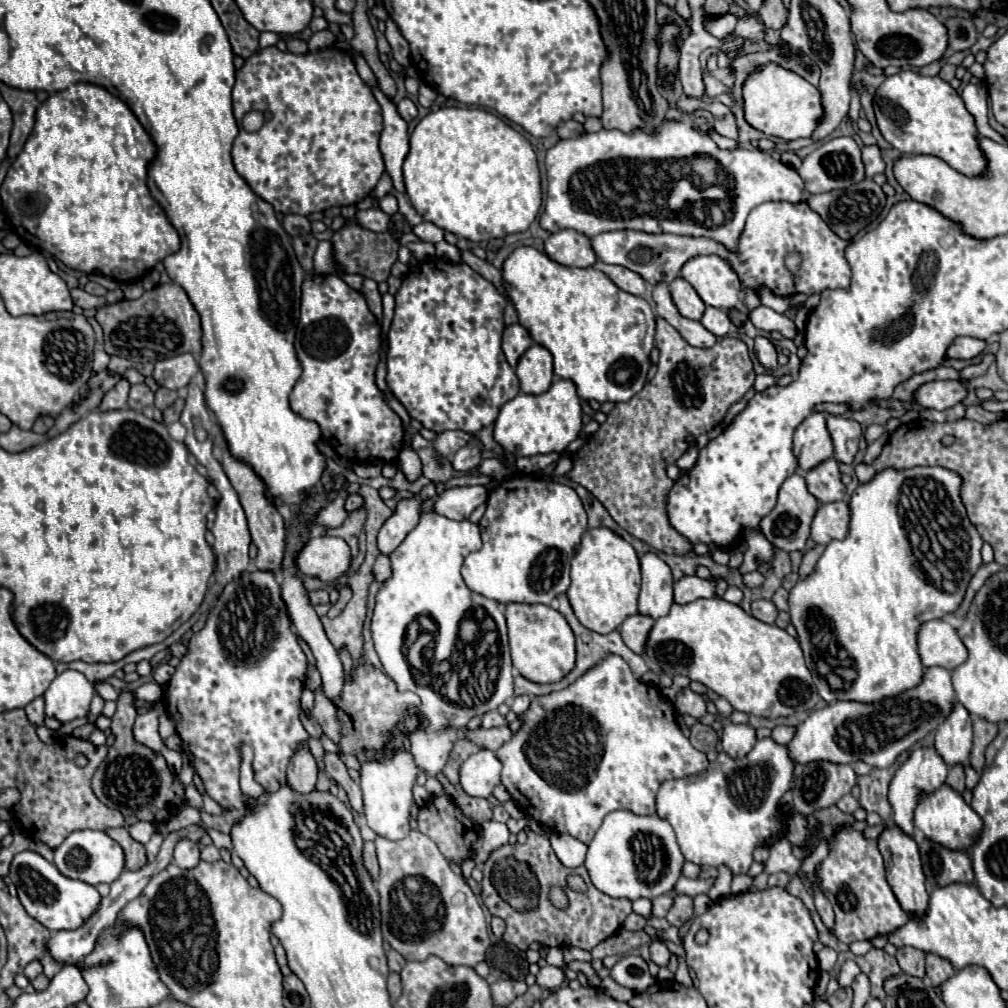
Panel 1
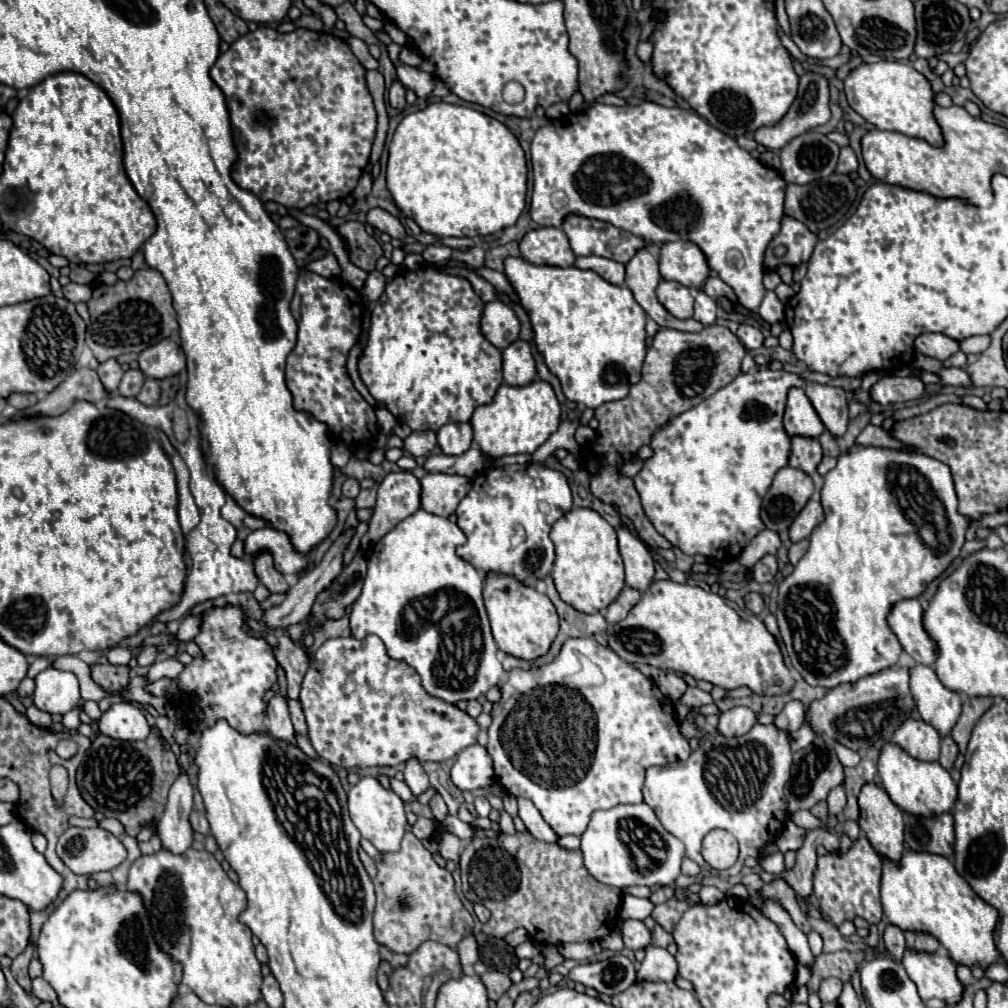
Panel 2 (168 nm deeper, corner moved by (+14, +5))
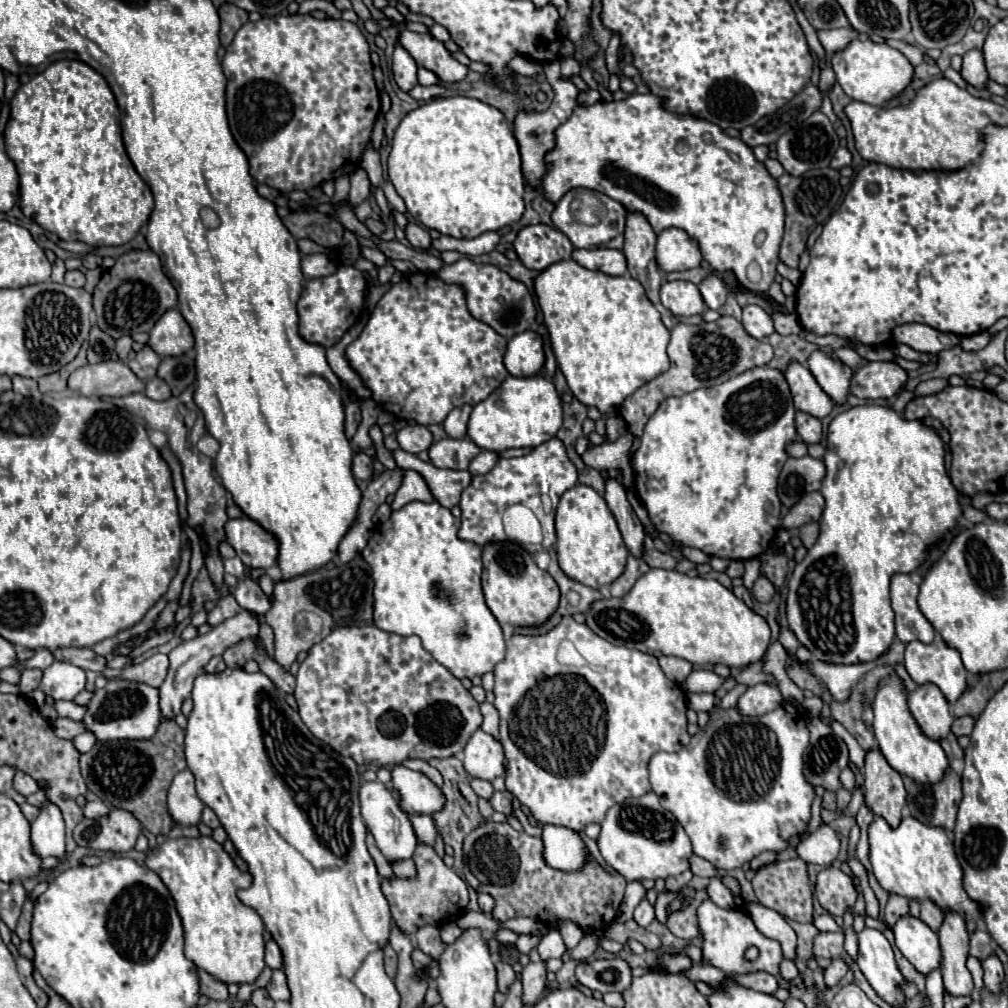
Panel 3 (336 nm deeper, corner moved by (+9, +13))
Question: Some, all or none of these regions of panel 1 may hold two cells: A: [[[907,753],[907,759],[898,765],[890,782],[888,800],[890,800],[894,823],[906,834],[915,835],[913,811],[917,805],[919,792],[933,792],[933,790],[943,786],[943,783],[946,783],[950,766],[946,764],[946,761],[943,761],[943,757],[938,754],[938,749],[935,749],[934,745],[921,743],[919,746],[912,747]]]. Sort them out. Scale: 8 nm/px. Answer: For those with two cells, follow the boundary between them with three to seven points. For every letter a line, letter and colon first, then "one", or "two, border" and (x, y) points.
A: one

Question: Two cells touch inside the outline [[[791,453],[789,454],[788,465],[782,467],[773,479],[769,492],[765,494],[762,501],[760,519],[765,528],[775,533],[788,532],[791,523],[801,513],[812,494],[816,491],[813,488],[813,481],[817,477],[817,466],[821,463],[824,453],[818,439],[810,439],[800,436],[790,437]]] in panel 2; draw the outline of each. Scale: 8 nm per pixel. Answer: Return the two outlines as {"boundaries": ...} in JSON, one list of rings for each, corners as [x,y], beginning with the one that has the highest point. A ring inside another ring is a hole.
{"boundaries":[[[[793,436],[790,439],[791,453],[788,465],[804,471],[806,475],[817,477],[817,466],[824,456],[819,440],[800,436]]],[[[790,465],[777,471],[762,501],[760,519],[765,528],[778,534],[788,532],[791,523],[816,491],[813,481],[814,477]]]]}

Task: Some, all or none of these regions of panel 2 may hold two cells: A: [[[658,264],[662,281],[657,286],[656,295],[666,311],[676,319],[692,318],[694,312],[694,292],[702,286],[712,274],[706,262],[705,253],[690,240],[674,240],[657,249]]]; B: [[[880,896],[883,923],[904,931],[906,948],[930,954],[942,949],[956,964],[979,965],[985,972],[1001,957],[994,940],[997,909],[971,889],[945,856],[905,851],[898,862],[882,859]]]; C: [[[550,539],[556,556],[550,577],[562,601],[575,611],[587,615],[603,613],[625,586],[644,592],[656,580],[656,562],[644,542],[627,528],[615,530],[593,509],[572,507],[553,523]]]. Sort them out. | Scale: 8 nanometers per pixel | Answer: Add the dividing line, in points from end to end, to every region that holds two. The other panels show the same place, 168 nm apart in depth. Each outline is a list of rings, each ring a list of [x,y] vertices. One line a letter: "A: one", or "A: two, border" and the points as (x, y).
A: two, border (662, 279), (676, 280), (694, 291)
B: two, border (904, 932), (906, 930), (927, 932), (938, 942), (941, 948)
C: two, border (616, 530), (617, 545), (624, 568), (624, 583), (626, 585)

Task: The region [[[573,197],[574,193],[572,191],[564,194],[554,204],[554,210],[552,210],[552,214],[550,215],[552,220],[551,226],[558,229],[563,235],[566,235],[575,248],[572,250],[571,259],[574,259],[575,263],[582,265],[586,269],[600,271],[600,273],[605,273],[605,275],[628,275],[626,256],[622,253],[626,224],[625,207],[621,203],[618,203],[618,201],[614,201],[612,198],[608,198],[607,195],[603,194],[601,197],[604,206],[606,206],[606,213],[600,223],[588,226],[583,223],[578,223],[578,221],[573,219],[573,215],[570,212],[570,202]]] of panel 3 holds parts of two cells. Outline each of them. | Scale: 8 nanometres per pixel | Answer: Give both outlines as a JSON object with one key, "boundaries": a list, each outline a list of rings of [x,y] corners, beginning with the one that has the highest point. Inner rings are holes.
{"boundaries":[[[[570,191],[554,204],[554,210],[550,215],[551,226],[566,235],[574,248],[622,250],[626,224],[625,207],[603,194],[601,197],[604,206],[606,206],[606,213],[600,223],[588,226],[573,219],[570,212],[570,202],[573,197],[574,193]]],[[[592,248],[572,250],[571,259],[586,269],[600,271],[605,275],[625,276],[627,272],[626,256],[619,249]]]]}

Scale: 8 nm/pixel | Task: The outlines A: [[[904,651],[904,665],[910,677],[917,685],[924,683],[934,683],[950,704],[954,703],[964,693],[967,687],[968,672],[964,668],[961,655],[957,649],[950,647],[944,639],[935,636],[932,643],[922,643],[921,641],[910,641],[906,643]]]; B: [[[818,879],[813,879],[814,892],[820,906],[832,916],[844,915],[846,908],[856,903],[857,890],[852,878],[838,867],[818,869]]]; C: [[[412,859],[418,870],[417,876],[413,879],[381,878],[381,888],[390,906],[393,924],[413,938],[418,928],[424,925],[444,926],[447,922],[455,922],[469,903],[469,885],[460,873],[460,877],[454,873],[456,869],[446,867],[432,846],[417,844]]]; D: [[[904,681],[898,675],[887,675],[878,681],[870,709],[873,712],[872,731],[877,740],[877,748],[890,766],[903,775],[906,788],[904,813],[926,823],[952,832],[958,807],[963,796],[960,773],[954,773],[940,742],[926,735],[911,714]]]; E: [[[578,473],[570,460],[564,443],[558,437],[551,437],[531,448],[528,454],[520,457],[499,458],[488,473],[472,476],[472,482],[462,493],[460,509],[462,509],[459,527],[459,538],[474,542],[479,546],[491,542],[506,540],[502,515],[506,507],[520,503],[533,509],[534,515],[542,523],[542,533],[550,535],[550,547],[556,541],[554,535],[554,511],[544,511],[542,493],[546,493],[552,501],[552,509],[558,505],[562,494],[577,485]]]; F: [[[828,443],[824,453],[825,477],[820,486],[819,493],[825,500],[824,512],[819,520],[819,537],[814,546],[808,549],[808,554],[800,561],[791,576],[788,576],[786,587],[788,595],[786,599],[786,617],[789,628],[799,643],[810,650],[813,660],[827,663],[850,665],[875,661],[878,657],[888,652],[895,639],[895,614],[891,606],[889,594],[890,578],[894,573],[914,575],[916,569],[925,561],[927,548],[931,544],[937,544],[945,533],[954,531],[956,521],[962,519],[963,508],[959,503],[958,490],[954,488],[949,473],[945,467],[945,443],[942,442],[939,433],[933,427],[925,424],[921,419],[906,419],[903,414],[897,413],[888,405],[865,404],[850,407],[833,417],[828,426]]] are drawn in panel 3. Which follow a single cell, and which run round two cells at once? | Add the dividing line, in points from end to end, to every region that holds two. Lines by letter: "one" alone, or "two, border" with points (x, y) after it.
A: one
B: one
C: one
D: two, border (951, 764), (936, 782), (920, 782), (910, 776), (903, 776)
E: one
F: one

